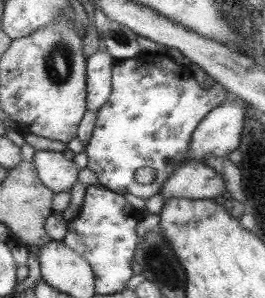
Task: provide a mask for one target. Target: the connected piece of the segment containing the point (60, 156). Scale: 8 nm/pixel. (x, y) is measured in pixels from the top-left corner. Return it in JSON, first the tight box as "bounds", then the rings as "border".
{"bounds":[33,151,80,194],"border":[[[35,151],[33,163],[39,170],[39,179],[55,194],[71,191],[78,181],[80,168],[63,152]]]}

